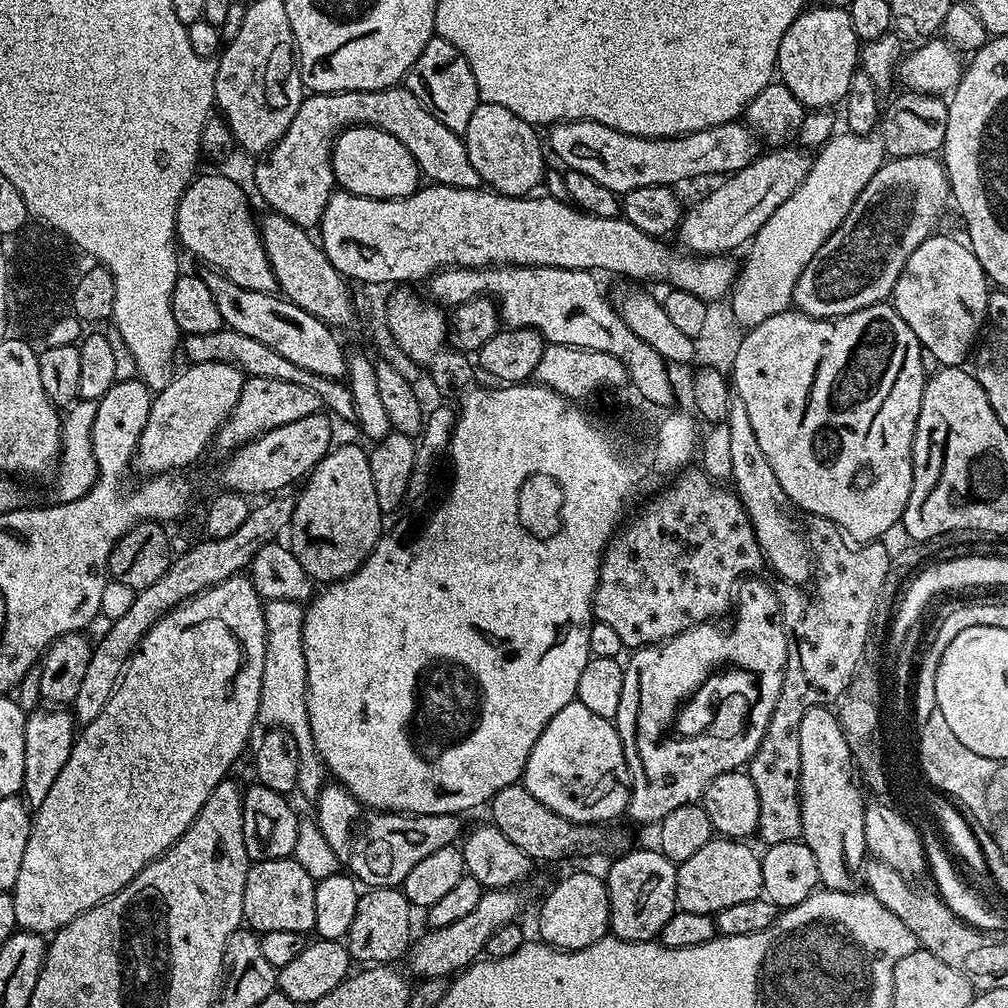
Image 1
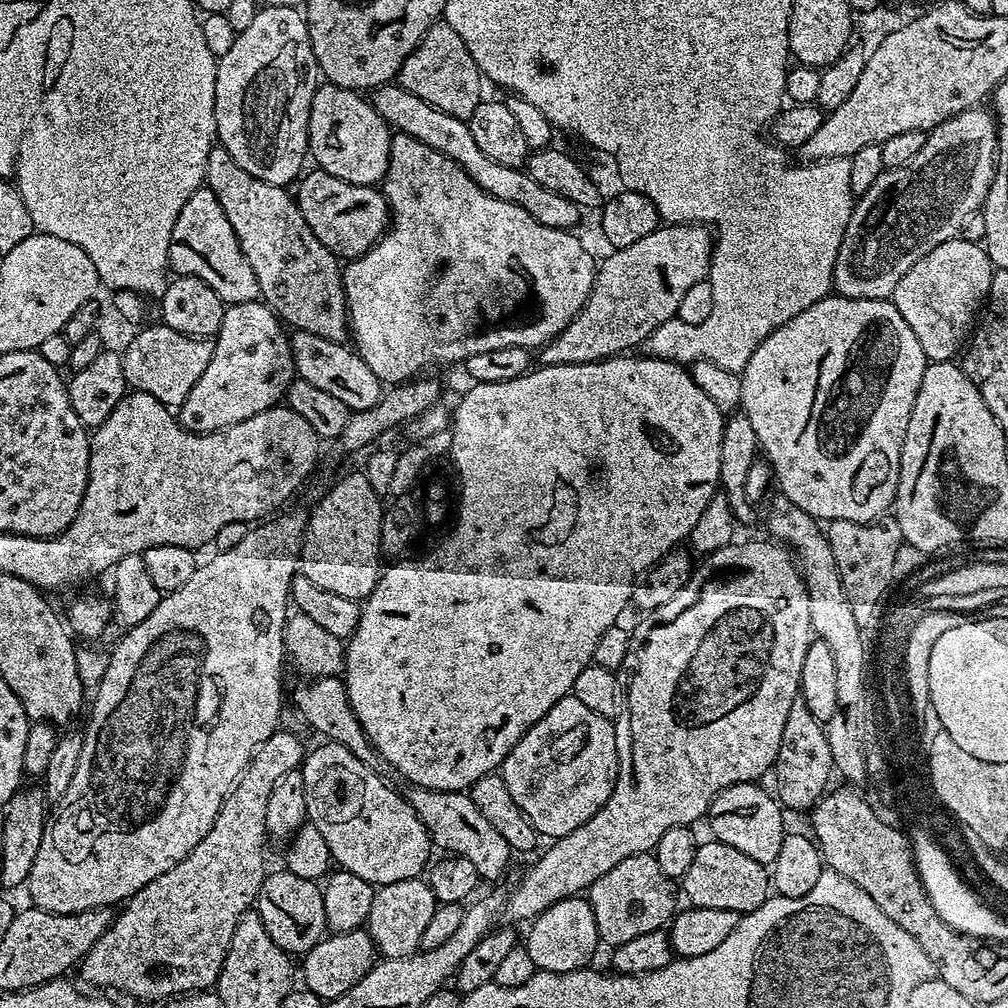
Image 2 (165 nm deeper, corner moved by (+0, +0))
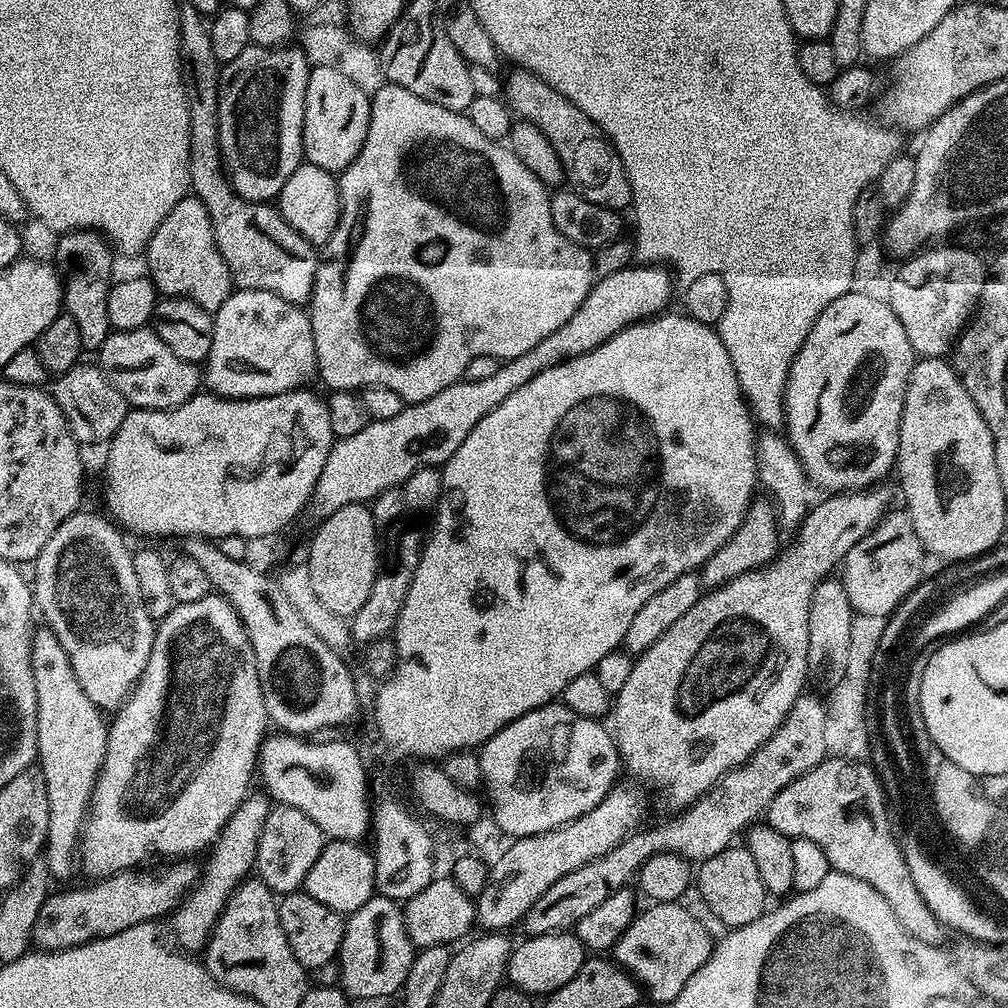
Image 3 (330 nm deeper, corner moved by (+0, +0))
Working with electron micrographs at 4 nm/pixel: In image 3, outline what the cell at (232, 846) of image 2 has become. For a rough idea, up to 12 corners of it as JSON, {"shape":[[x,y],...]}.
{"shape":[[263,791],[234,810],[200,879],[171,913],[175,943],[203,949],[253,871],[270,807]]}

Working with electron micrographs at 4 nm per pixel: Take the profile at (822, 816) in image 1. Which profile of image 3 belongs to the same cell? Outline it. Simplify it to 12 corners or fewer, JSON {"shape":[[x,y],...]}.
{"shape":[[839,579],[810,598],[807,683],[846,674],[853,610]]}

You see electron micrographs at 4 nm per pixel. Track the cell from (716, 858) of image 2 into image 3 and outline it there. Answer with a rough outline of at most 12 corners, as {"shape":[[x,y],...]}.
{"shape":[[747,847],[699,861],[694,884],[725,929],[766,911]]}

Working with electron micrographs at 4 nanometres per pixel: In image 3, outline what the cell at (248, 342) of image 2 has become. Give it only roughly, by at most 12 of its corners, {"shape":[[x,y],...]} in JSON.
{"shape":[[241,288],[212,317],[207,391],[253,400],[317,379],[311,318]]}

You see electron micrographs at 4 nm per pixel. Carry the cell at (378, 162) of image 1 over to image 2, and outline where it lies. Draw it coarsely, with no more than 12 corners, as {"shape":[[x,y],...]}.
{"shape":[[321,83],[308,150],[315,167],[376,186],[393,133],[359,91]]}

